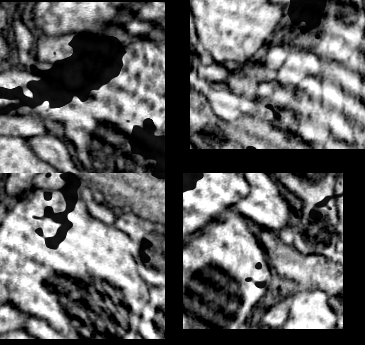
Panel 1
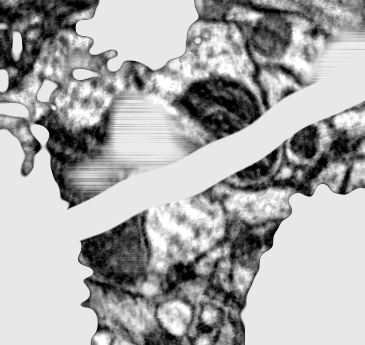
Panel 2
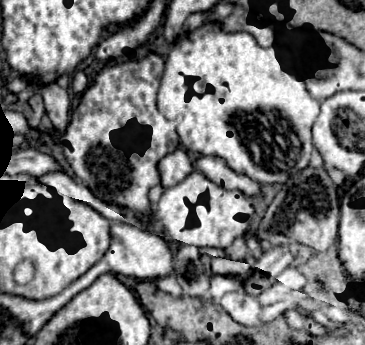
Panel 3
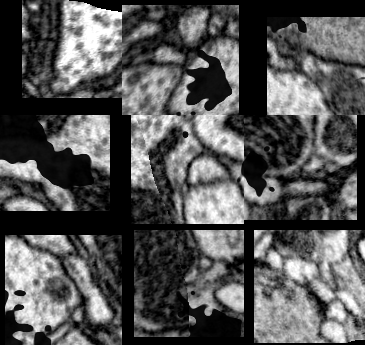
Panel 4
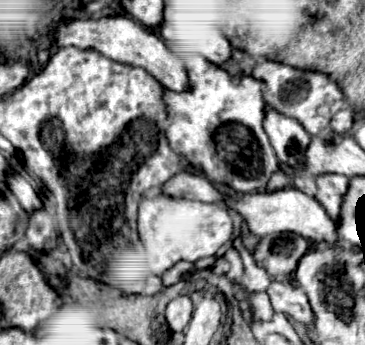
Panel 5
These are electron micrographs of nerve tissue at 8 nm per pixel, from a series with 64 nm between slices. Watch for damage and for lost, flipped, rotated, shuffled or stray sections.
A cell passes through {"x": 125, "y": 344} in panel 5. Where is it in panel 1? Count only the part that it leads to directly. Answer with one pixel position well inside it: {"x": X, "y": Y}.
{"x": 308, "y": 319}

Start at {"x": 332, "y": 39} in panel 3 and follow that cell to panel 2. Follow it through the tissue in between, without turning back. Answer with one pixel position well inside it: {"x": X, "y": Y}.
{"x": 291, "y": 40}

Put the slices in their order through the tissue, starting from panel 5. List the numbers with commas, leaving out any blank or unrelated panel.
5, 2, 4, 1, 3

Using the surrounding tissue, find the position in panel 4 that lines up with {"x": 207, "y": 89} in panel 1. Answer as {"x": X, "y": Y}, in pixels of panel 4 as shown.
{"x": 208, "y": 288}

